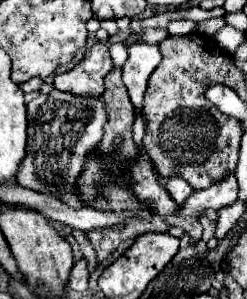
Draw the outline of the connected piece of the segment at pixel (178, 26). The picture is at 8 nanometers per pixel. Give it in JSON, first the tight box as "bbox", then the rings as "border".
{"bbox":[167,20,196,36],"border":[[[172,20],[167,26],[170,36],[183,36],[196,31],[196,23],[192,20]]]}

